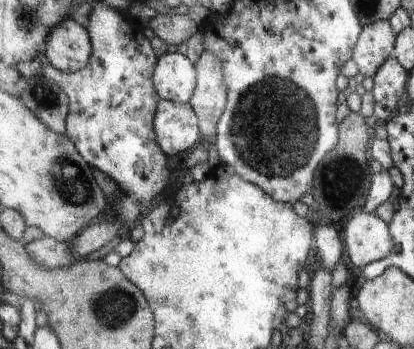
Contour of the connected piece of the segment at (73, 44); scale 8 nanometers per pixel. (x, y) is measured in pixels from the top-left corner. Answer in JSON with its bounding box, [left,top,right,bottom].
[45,18,91,72]

